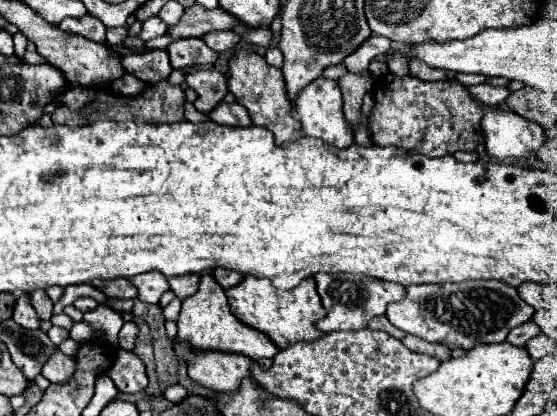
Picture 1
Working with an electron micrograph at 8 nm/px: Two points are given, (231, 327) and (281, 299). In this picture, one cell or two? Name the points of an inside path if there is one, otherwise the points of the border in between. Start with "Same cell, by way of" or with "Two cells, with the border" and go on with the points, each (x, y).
Two cells, with the border (226, 289), (231, 312), (241, 322), (247, 324), (247, 326), (267, 334), (280, 347), (280, 350)

